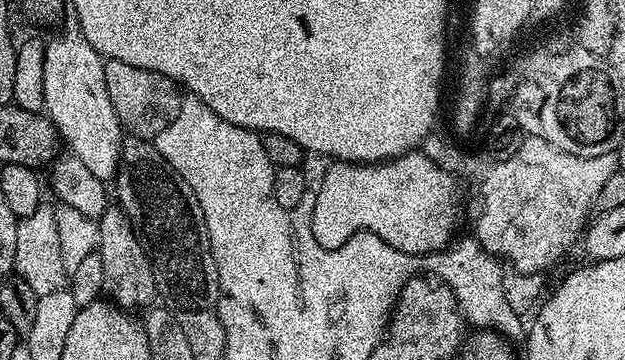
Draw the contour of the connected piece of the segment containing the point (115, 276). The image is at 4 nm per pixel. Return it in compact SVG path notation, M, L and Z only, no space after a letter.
M107 206L99 216L96 252L102 259L103 292L110 295L113 304L127 311L135 310L134 307L148 309L155 304L156 282L151 260L119 206Z

